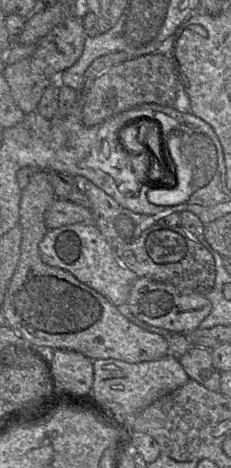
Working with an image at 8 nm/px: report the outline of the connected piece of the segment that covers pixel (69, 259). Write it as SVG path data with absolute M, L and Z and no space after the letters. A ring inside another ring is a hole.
M77 223L50 229L39 244L39 251L45 264L68 271L116 307L128 302L131 288L138 278L116 259L111 245L95 224Z

